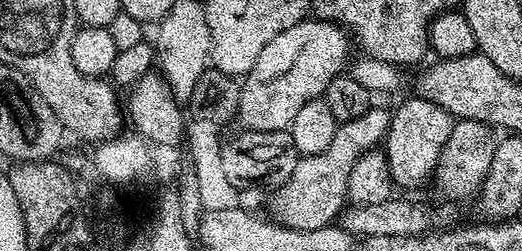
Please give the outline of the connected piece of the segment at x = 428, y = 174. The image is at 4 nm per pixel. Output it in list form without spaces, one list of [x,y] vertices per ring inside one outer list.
[[[421,98],[406,100],[398,109],[390,112],[390,128],[386,131],[384,151],[390,178],[399,189],[418,188],[429,181],[438,166],[440,150],[448,142],[448,134],[454,128],[454,120],[436,102]]]

